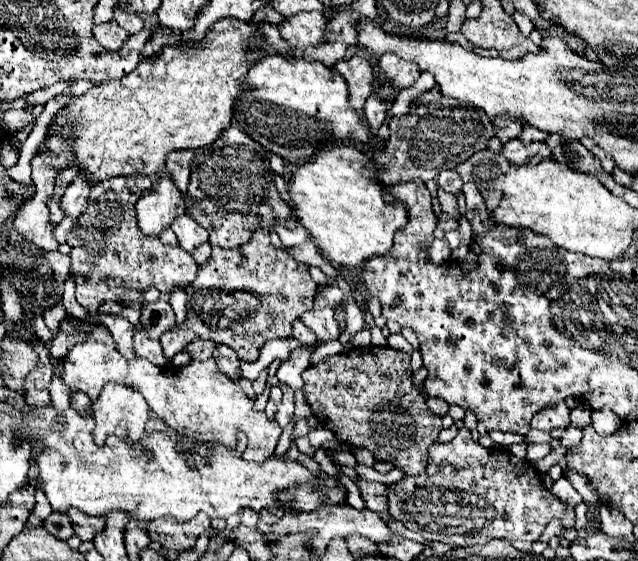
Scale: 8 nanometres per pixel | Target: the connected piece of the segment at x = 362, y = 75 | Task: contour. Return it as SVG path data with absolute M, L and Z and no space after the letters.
M354 56L350 60L338 60L334 70L340 76L344 76L344 80L348 82L350 104L354 108L364 108L366 98L374 92L374 82L376 82L374 66L366 58Z

